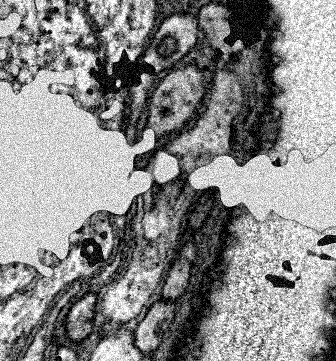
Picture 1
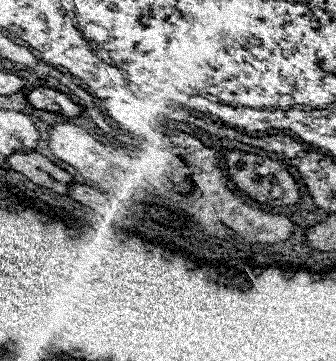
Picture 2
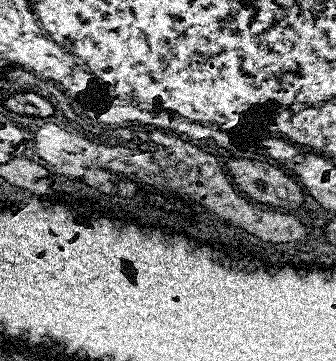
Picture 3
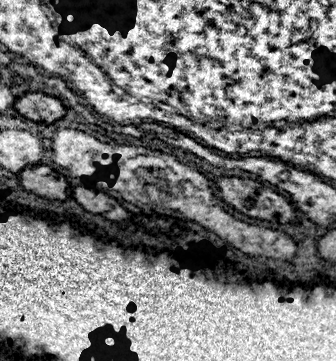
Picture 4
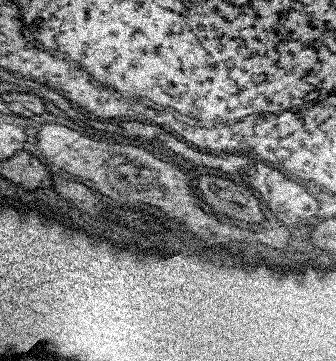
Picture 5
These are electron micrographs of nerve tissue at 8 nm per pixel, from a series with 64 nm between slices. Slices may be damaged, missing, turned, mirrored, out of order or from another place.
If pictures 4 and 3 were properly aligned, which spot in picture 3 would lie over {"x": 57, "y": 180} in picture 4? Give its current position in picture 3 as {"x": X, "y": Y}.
{"x": 49, "y": 176}

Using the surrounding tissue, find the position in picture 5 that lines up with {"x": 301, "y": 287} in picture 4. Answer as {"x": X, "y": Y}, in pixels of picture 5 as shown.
{"x": 294, "y": 272}

